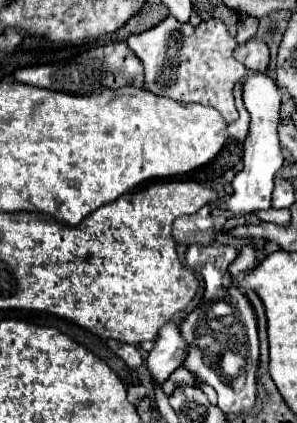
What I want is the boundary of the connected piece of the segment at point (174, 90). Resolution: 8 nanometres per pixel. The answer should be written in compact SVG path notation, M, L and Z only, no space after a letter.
M167 17L143 33L129 35L127 43L145 67L147 91L181 103L211 105L227 123L233 123L239 117L233 103L233 85L247 75L247 69L233 59L237 41L219 19L201 21L201 25L193 27L191 23L179 23L177 19Z

